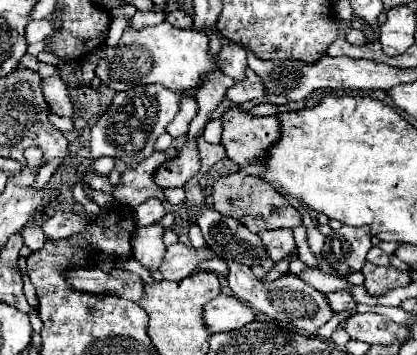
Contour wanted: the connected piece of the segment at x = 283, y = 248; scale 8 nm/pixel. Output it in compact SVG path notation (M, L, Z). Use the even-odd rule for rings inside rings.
M292 229L262 231L262 233L260 233L260 239L262 239L264 247L266 247L268 257L270 257L274 263L276 263L276 261L280 261L282 257L286 257L288 253L292 253L292 251L296 249Z

